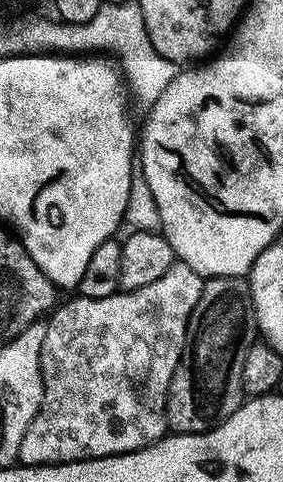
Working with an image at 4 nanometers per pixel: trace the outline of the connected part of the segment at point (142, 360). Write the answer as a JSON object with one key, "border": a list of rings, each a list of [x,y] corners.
{"border":[[[175,263],[168,271],[168,275],[156,279],[156,283],[148,283],[148,287],[127,289],[112,295],[108,299],[88,299],[81,295],[74,295],[71,301],[66,301],[63,305],[61,302],[49,314],[48,320],[45,322],[46,334],[42,344],[42,386],[44,387],[44,395],[37,415],[32,419],[28,431],[24,431],[24,439],[20,443],[20,451],[18,452],[18,461],[23,465],[63,465],[73,461],[100,459],[101,457],[111,457],[112,455],[131,453],[137,449],[143,449],[167,436],[166,404],[169,401],[170,384],[176,375],[178,364],[184,359],[186,339],[190,331],[190,316],[200,299],[203,280],[204,278],[196,271],[192,271],[192,267]]]}

